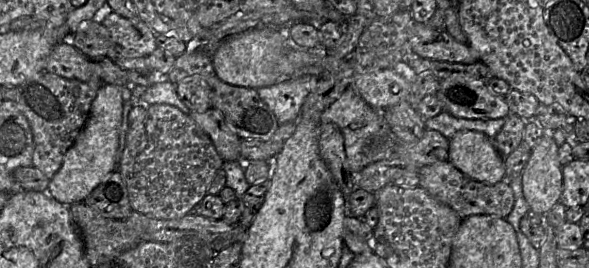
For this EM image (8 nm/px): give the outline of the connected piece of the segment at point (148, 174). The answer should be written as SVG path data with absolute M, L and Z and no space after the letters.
M168 104L147 106L143 122L129 128L120 163L134 211L156 219L179 219L188 214L208 193L224 160L209 136L180 109Z

